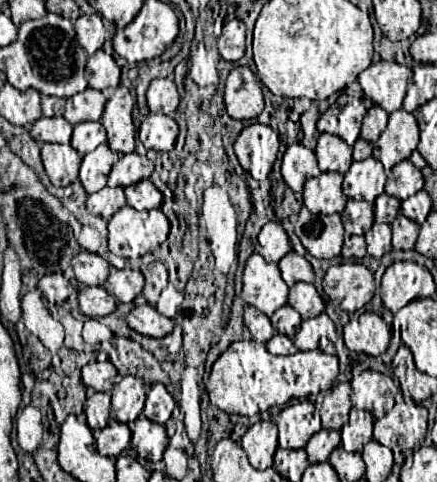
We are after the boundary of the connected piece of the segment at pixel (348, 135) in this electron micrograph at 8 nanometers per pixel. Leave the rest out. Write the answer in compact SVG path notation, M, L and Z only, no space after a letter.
M342 93L334 105L328 107L328 111L318 119L318 131L320 133L334 133L342 137L350 147L360 135L360 125L366 115L366 105L362 99L350 97Z

